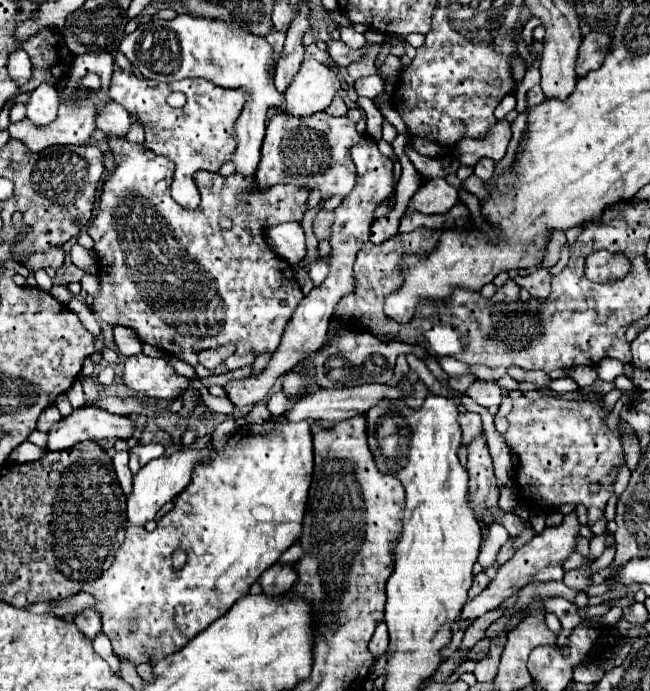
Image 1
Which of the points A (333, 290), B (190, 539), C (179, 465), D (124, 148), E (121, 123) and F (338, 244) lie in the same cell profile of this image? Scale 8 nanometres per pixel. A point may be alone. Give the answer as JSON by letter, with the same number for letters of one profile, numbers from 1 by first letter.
{"A":1,"B":2,"C":3,"D":4,"E":5,"F":1}

